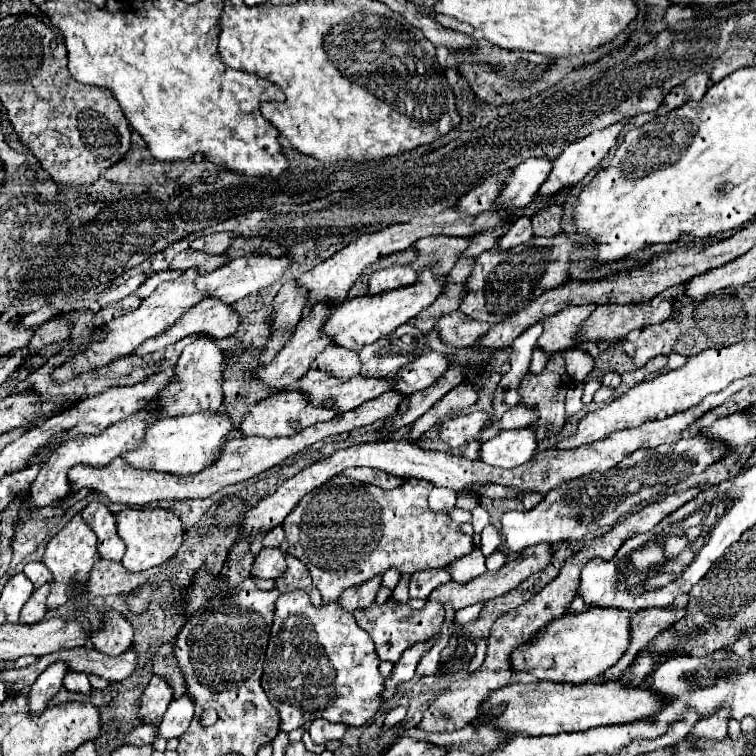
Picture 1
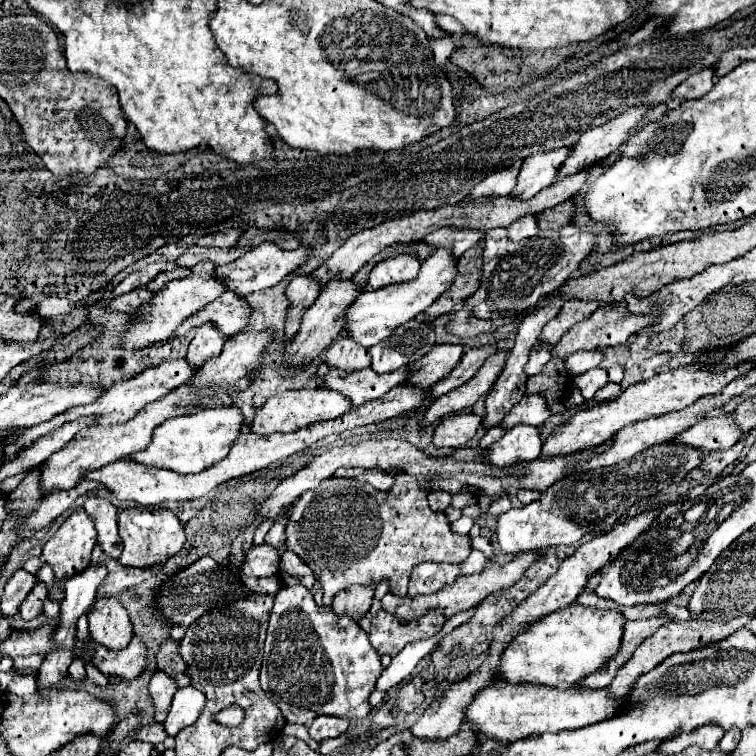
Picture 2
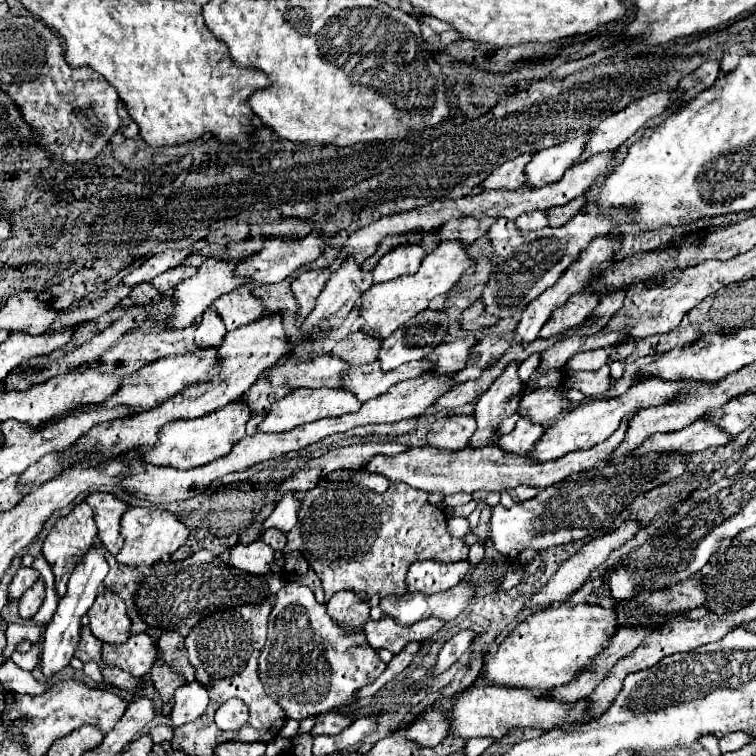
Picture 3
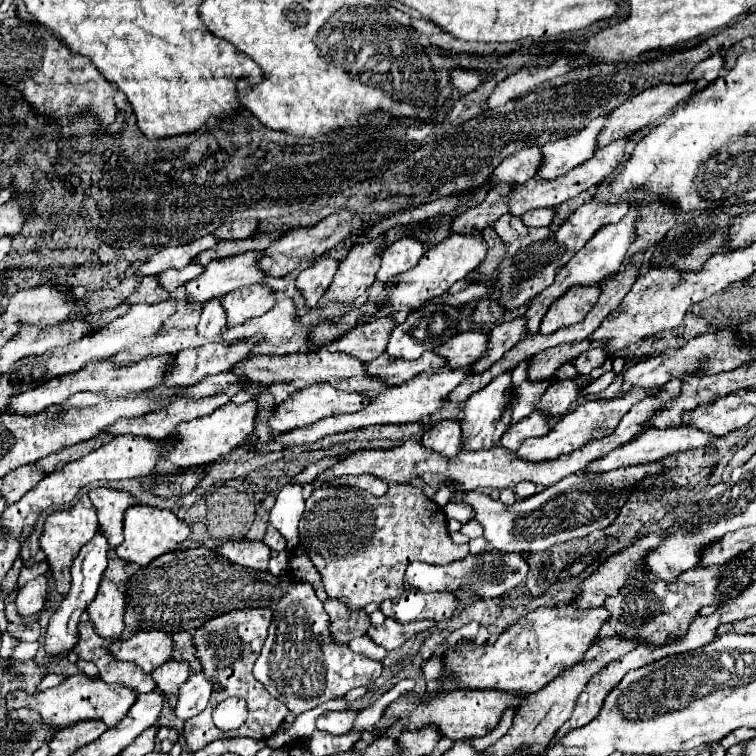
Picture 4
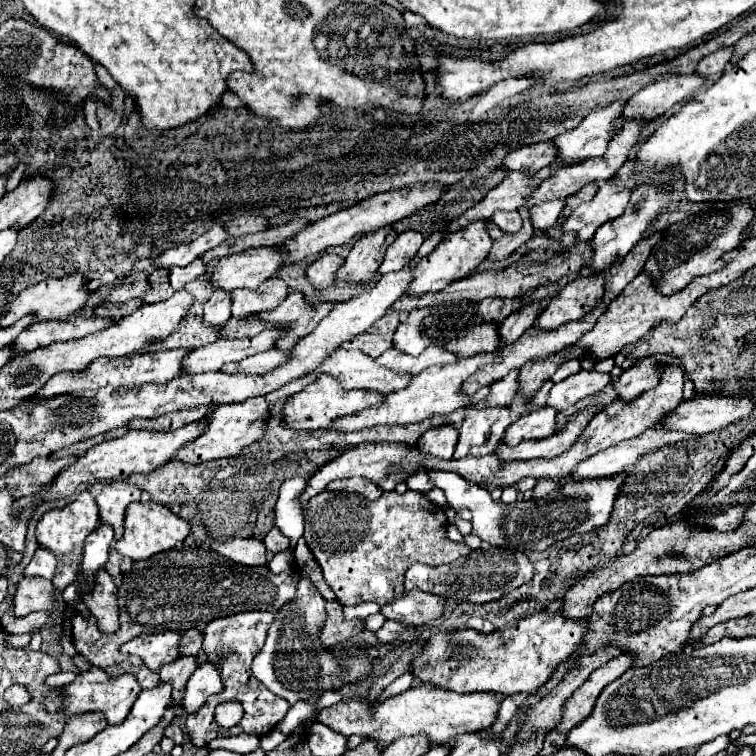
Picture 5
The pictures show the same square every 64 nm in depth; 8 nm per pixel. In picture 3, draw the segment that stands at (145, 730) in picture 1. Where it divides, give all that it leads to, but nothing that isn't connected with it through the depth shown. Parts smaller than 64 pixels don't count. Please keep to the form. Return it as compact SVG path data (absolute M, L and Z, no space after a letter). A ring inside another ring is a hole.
M156 726L156 728L150 730L150 736L152 736L152 740L154 740L156 744L160 744L160 742L164 742L164 740L172 740L174 730L168 728L168 726Z

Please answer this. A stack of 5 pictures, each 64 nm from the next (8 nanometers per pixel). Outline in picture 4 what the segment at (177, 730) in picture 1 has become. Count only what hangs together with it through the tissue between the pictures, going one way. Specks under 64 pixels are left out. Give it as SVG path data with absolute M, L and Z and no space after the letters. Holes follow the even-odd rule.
M196 672L192 674L182 686L180 686L180 696L178 696L178 704L176 704L176 716L182 720L188 720L192 716L196 716L198 712L202 712L208 704L210 694L214 692L212 680L208 682L208 676L204 676L204 672Z

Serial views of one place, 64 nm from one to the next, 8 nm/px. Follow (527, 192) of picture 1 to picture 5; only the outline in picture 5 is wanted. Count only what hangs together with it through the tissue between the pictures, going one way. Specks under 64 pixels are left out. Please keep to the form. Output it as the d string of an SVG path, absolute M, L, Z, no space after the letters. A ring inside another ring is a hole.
M616 100L610 106L592 110L574 130L566 130L564 134L560 134L554 140L560 148L558 160L564 164L572 164L592 156L602 156L610 140L618 134L618 128L614 124L618 120L624 120L624 104L626 100Z

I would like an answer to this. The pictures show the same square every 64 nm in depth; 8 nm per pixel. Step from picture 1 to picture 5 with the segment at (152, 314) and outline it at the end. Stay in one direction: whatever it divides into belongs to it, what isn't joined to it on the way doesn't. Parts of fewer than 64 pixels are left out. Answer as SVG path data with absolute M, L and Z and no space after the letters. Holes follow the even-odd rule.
M260 246L230 254L216 264L212 272L214 286L222 290L258 288L264 280L270 280L278 272L282 258L284 248L278 246Z

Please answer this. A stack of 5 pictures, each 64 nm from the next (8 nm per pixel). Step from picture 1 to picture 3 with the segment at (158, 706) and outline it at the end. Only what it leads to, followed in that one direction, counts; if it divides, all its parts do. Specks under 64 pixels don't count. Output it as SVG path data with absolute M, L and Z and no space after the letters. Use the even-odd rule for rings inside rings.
M156 664L152 670L150 670L150 676L152 676L152 682L154 682L154 688L158 690L158 694L162 696L164 704L162 704L162 710L164 714L168 714L172 710L172 696L174 696L174 690L182 684L186 684L186 680L182 678L180 672L176 672L172 666L166 666L166 664Z

